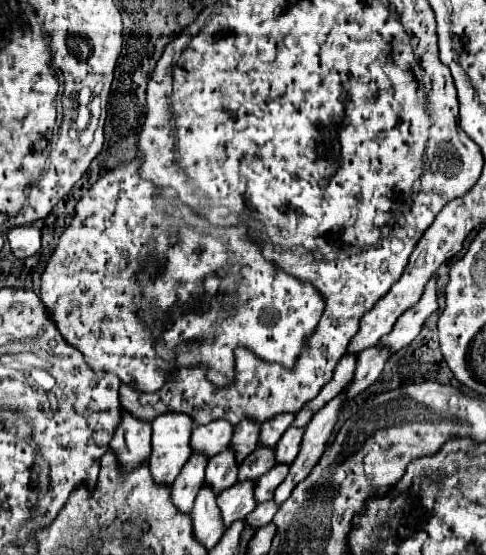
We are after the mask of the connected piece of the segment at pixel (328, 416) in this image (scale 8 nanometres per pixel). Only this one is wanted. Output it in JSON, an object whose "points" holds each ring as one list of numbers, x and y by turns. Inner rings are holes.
{"points":[[346,388,342,394,332,398,320,412,316,412,314,418,308,422,302,444,300,444,300,452,298,452,296,460,290,464,290,474,276,488,276,494,274,494,276,504,282,504,284,498,288,498,288,494,294,490,294,486,312,472,316,462,322,458,326,446,330,446,332,430,338,422,338,414,344,406,344,398,346,398]]}

